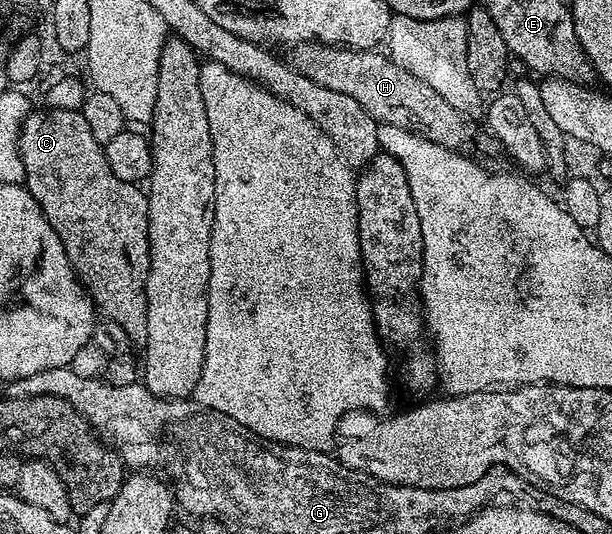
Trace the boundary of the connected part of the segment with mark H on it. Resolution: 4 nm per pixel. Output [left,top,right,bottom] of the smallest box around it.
[288,42,478,156]

